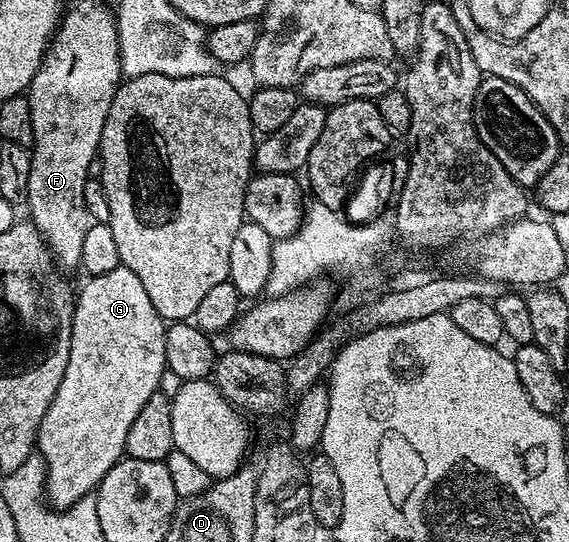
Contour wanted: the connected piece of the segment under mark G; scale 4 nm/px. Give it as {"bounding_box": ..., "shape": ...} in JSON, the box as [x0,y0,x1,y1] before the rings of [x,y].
{"bounding_box":[36,265,167,511],"shape":[[[121,265],[112,268],[112,272],[104,272],[104,276],[96,276],[87,281],[87,286],[77,291],[74,304],[74,323],[72,324],[72,348],[68,356],[68,368],[64,368],[64,380],[60,380],[60,388],[48,404],[48,412],[44,412],[44,420],[40,420],[38,429],[38,441],[36,443],[37,453],[41,454],[42,462],[46,465],[46,476],[44,479],[44,498],[55,511],[67,510],[76,500],[93,495],[97,491],[99,484],[104,480],[104,476],[109,470],[121,462],[126,454],[126,437],[128,428],[132,428],[132,420],[144,408],[148,401],[148,396],[159,393],[161,374],[166,368],[166,357],[164,356],[164,340],[166,339],[167,323],[152,308],[152,300],[148,300],[148,292],[144,292],[144,284],[140,284],[140,276],[132,272],[127,266]]]}

